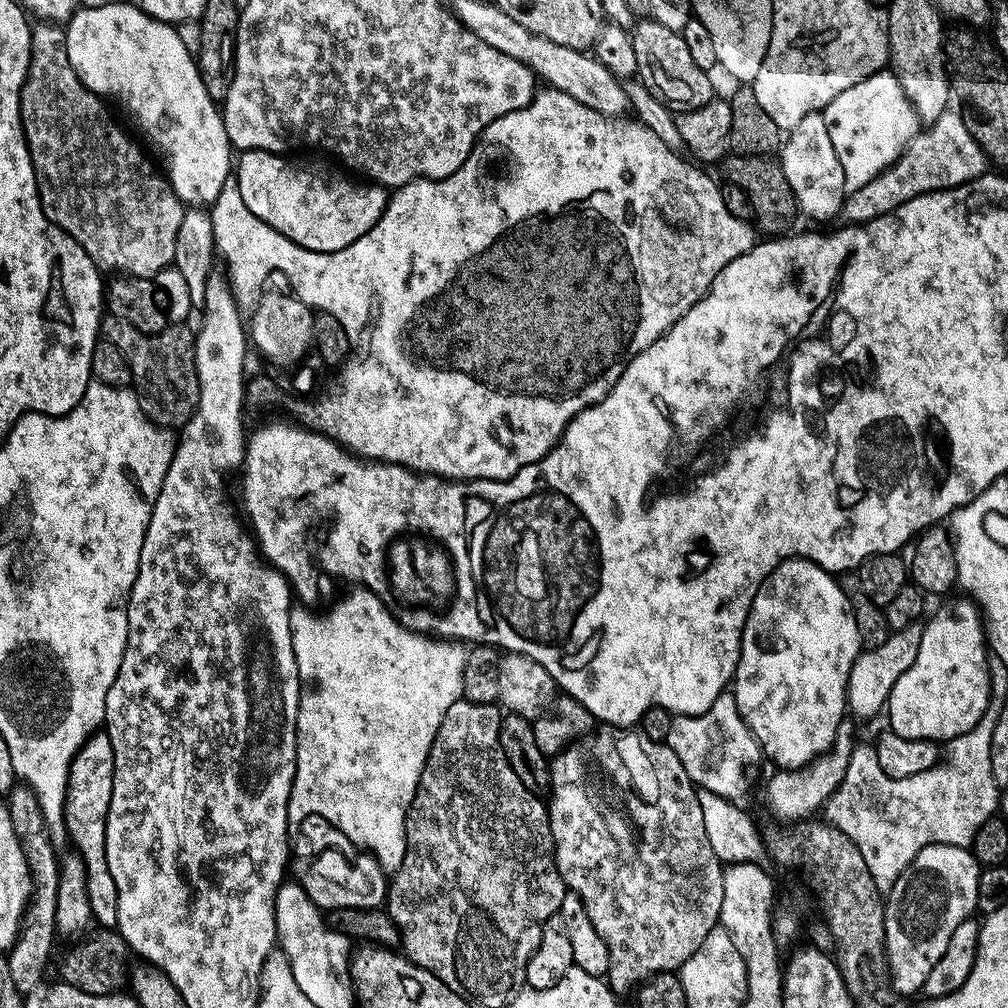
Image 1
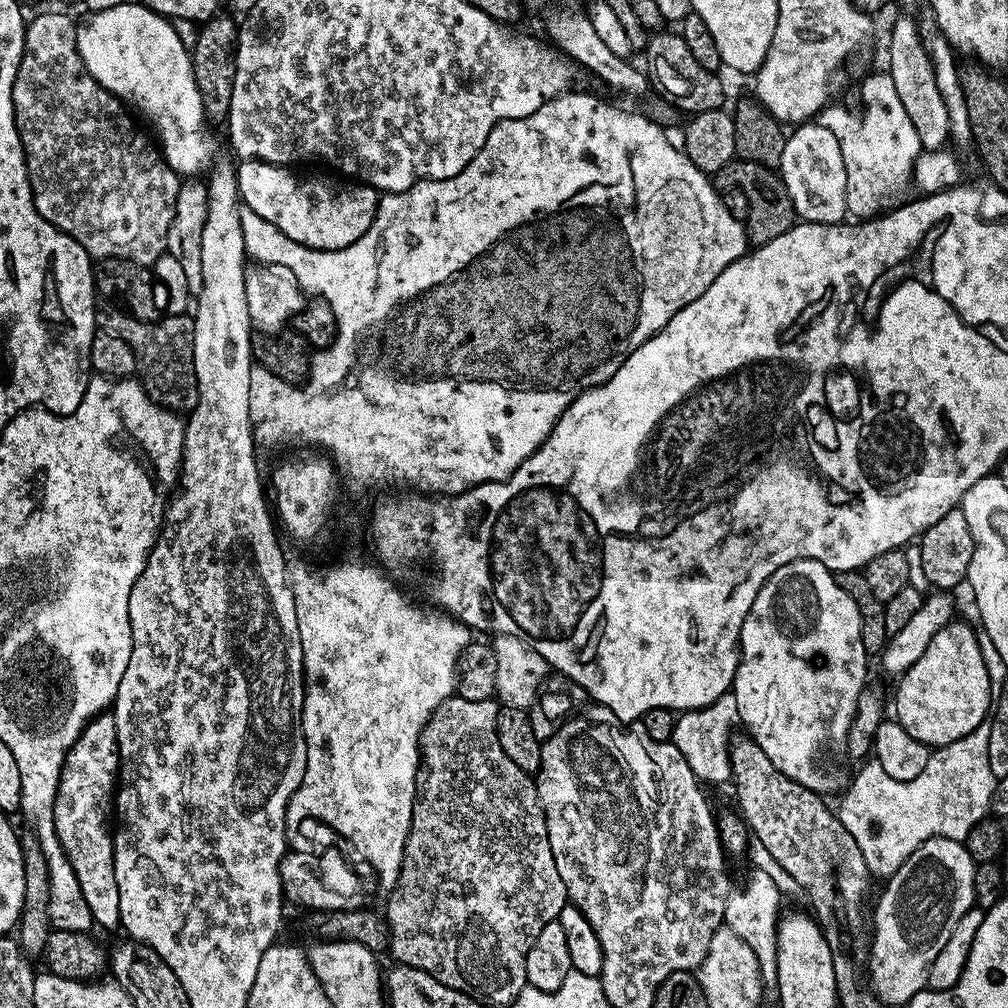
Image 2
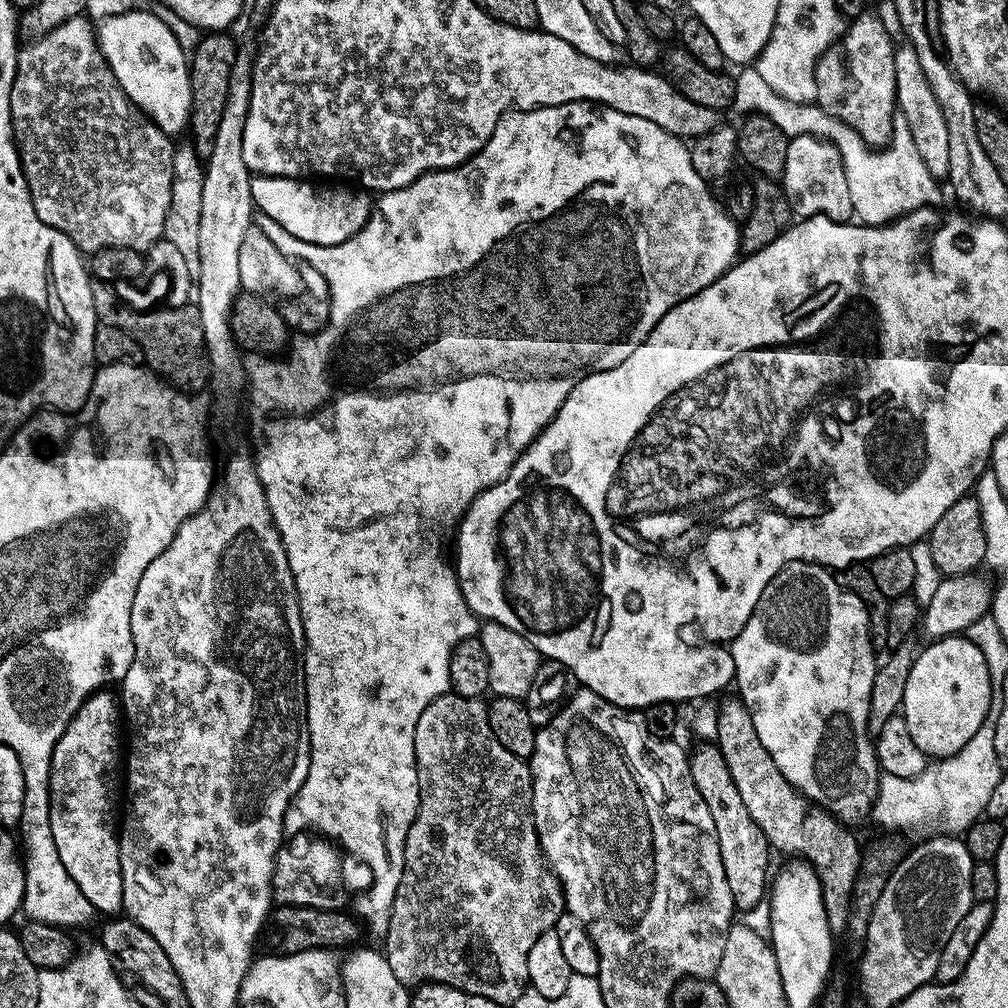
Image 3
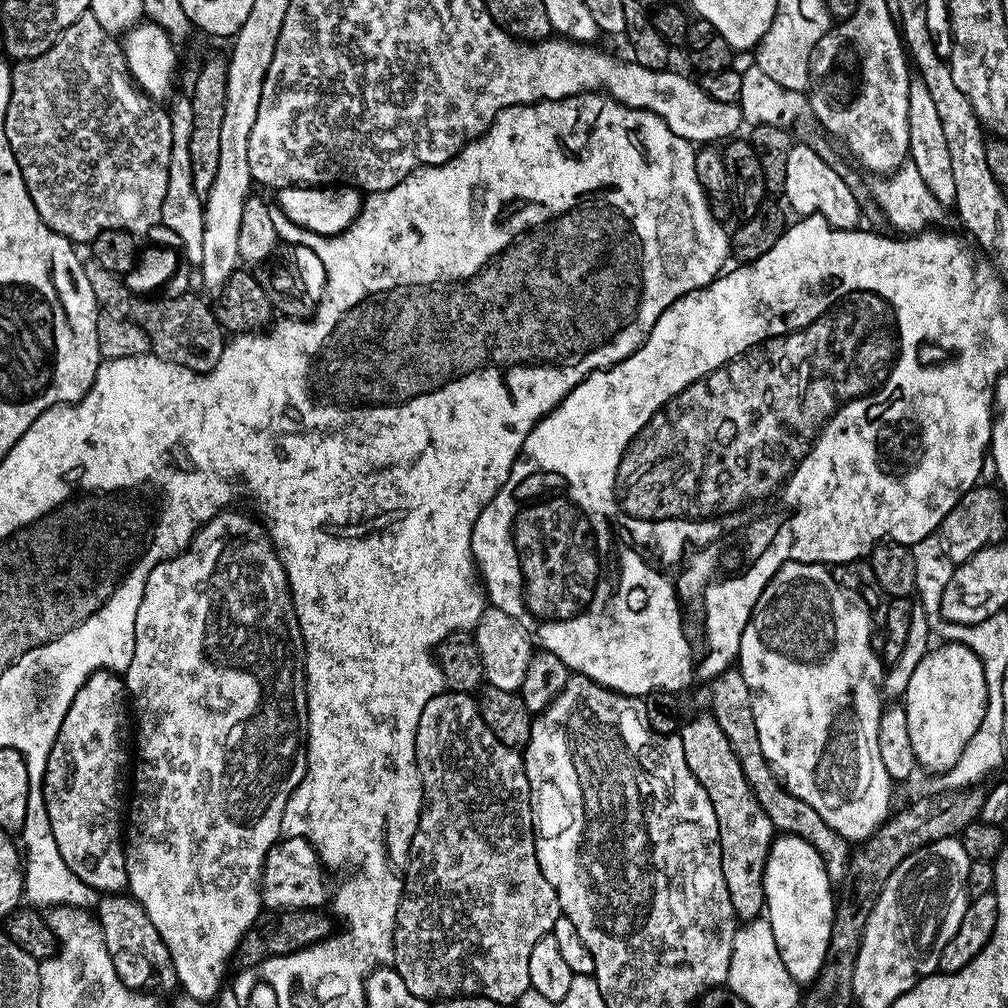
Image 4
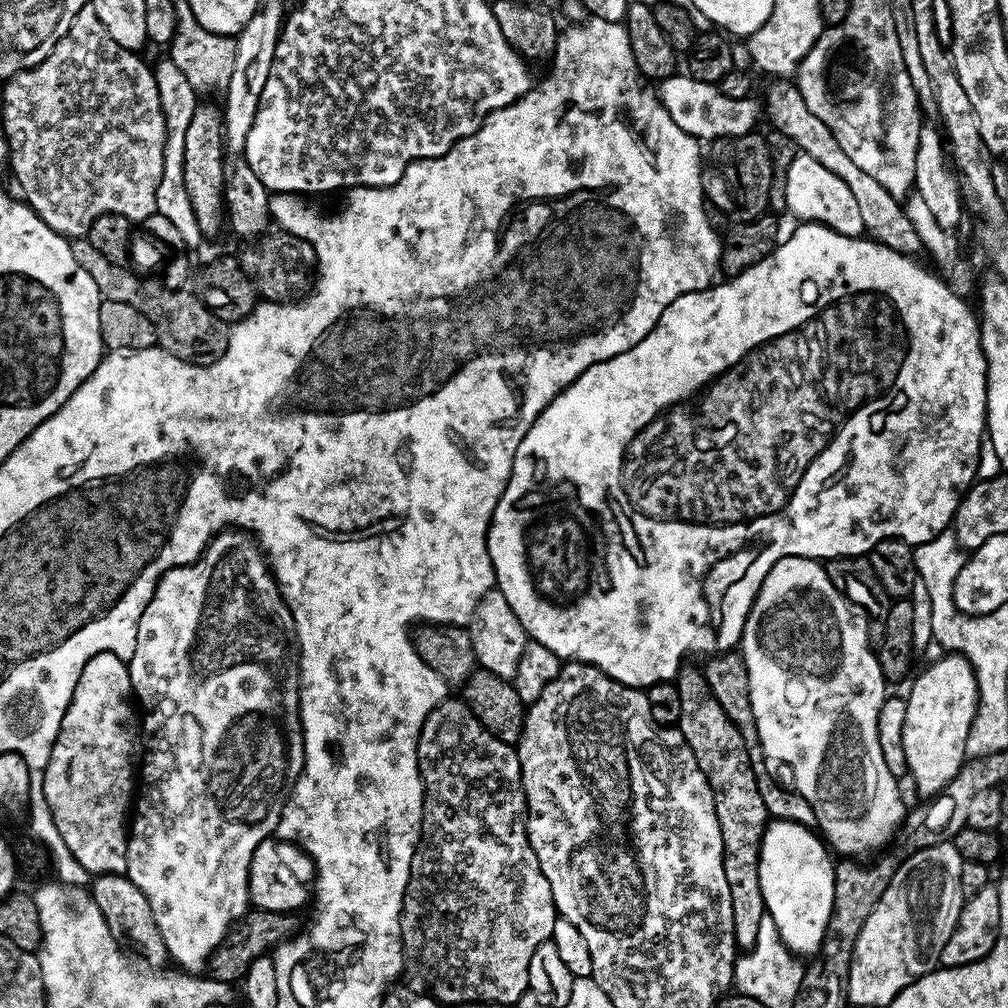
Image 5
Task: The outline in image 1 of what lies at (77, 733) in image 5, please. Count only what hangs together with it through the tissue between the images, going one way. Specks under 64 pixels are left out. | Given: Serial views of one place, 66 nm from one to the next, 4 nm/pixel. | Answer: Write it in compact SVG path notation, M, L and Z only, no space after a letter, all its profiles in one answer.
M97 730L88 737L72 760L64 803L64 821L71 847L86 866L92 919L100 928L110 929L116 928L118 918L118 890L114 886L114 874L110 874L110 866L106 863L106 822L113 786L114 746L110 746L107 731Z

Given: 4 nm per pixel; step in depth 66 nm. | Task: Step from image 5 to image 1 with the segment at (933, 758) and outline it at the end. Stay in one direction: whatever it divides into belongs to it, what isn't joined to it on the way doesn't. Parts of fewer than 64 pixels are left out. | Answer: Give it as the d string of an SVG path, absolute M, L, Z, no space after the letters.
M963 599L946 601L933 614L932 621L923 625L914 666L910 666L910 670L906 670L906 674L902 674L898 682L894 682L894 690L890 690L886 705L887 727L902 734L902 738L947 742L955 736L966 734L966 730L976 725L986 710L990 655L990 648L986 643L986 624L979 607L971 599Z

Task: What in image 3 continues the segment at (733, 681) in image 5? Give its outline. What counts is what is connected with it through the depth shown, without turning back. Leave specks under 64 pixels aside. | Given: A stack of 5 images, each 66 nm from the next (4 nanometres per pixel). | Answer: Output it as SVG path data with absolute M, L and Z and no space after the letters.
M733 698L719 701L714 743L730 770L730 778L734 778L734 786L738 786L738 794L742 794L742 802L746 802L746 810L750 810L750 818L758 822L762 834L766 834L769 845L775 851L777 848L785 852L788 858L799 858L814 869L822 890L830 930L833 934L843 933L848 927L852 891L862 859L862 847L856 841L855 834L848 829L851 827L845 826L831 812L803 796L786 779L782 770L774 766L774 758L770 758L766 746L762 746L758 730L754 730L750 710L743 700Z

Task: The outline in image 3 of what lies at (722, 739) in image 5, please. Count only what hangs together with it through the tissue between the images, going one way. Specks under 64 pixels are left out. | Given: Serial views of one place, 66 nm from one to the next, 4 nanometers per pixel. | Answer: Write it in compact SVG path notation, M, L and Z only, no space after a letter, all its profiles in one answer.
M704 742L696 753L691 753L688 760L688 769L694 778L694 786L698 786L698 794L702 794L702 802L706 802L706 807L710 810L710 818L714 818L714 830L718 830L718 850L722 854L722 870L726 874L726 883L730 886L732 903L737 909L747 910L760 904L766 896L766 891L770 886L770 872L768 876L768 852L770 845L766 834L750 818L750 810L746 810L746 802L742 802L742 794L738 794L738 786L734 786L734 778L730 778L730 770L722 758L720 749L715 743Z

